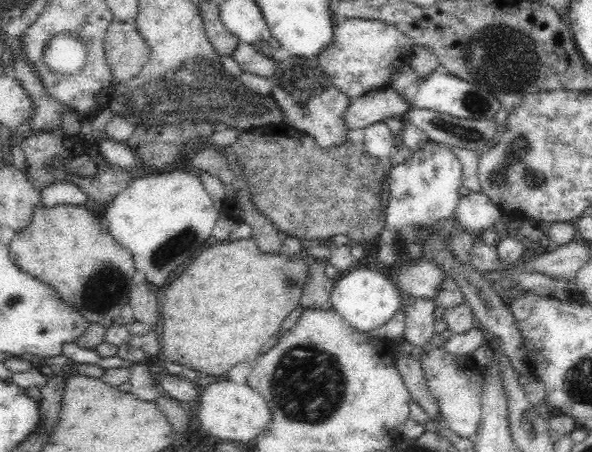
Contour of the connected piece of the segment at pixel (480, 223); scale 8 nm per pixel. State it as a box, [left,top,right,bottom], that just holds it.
[455,192,501,238]

